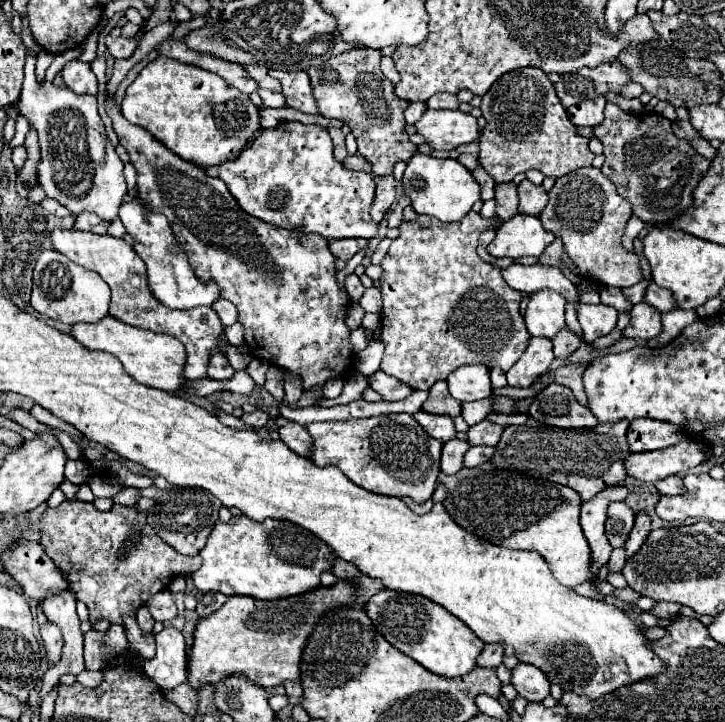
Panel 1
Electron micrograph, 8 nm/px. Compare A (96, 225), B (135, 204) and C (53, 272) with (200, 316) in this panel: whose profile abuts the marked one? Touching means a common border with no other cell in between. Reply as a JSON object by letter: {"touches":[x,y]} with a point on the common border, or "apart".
{"A":{"touches":[89,231]},"B":{"touches":[152,292]},"C":{"touches":[90,270]}}

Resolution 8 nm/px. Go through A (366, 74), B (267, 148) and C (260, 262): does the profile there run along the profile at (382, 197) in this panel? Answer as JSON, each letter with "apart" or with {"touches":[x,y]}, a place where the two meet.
{"A":{"touches":[382,175]},"B":{"touches":[372,200]},"C":"apart"}

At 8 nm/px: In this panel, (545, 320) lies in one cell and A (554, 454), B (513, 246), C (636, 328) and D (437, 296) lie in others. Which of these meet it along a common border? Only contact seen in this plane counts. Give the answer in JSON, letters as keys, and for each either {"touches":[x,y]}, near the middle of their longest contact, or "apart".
{"A":"apart","B":"apart","C":"apart","D":{"touches":[526,327]}}

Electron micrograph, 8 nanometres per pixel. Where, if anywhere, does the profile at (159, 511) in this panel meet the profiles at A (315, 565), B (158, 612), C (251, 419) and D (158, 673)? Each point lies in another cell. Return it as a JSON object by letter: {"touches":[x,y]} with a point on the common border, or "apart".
{"A":{"touches":[207,537]},"B":"apart","C":"apart","D":"apart"}

